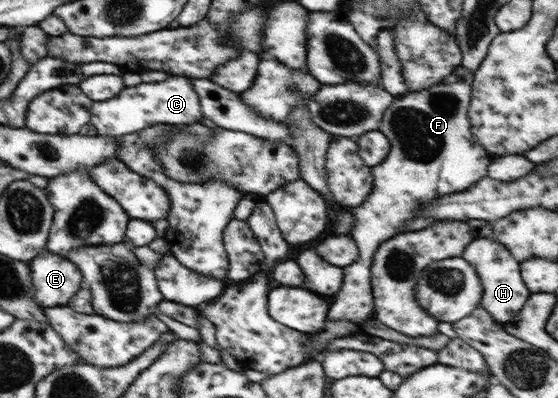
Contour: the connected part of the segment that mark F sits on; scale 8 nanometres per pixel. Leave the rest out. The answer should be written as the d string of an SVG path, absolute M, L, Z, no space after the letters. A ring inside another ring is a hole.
M462 66L457 67L439 85L397 97L391 103L391 107L385 111L379 131L383 131L389 137L391 153L385 157L385 161L381 161L377 167L373 166L371 169L375 181L375 185L371 189L371 197L367 197L367 201L363 205L353 209L357 225L351 227L351 237L357 241L357 247L361 245L361 255L359 255L359 261L355 261L353 265L343 269L343 273L345 273L345 281L341 287L343 291L339 291L335 295L335 301L329 307L329 321L349 321L349 323L355 323L355 327L367 327L367 323L371 323L371 319L375 319L369 269L371 269L373 255L379 249L379 245L404 232L401 227L405 227L407 221L417 217L417 215L409 215L409 213L419 211L423 205L431 205L435 199L439 199L443 195L459 194L487 175L487 167L494 157L487 153L485 147L479 144L477 138L473 136L468 116L473 81L473 72Z

